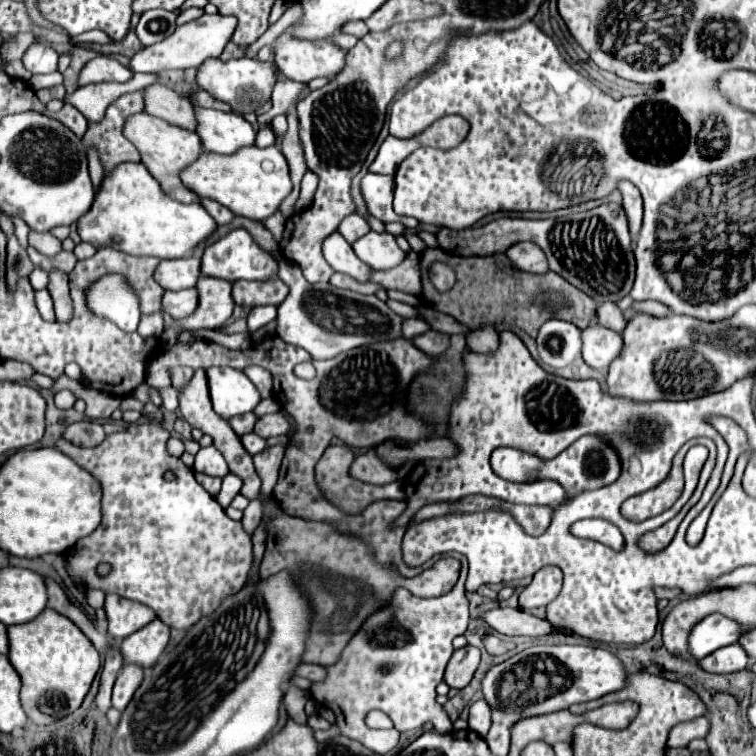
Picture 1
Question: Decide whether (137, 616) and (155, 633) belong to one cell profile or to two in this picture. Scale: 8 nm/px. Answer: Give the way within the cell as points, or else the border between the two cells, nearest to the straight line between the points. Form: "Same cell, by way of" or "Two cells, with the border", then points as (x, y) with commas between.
Two cells, with the border (119, 645), (127, 637), (129, 637), (129, 635), (132, 635), (133, 633), (140, 631), (143, 627), (149, 626), (149, 623), (152, 623), (156, 618)

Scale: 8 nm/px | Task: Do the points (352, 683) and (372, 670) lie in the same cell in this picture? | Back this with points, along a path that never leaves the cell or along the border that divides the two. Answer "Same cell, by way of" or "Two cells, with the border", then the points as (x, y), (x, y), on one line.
Same cell, by way of (361, 675)

